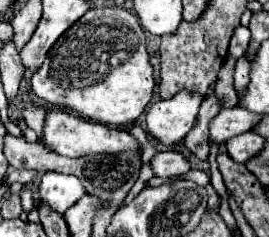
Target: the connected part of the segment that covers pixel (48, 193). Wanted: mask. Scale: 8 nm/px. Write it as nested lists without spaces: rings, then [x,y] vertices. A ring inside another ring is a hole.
[[[46,172],[40,180],[38,200],[50,210],[64,214],[72,204],[76,204],[86,192],[82,192],[82,182],[74,176],[62,176],[56,172]]]

